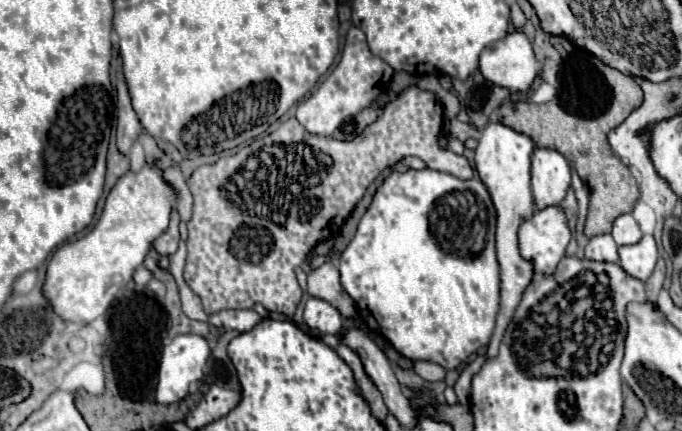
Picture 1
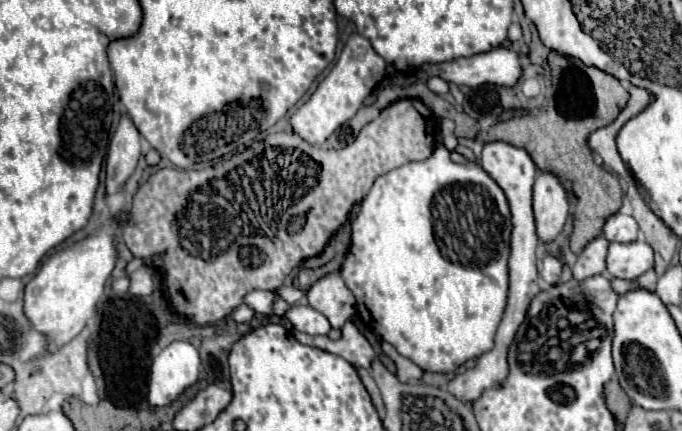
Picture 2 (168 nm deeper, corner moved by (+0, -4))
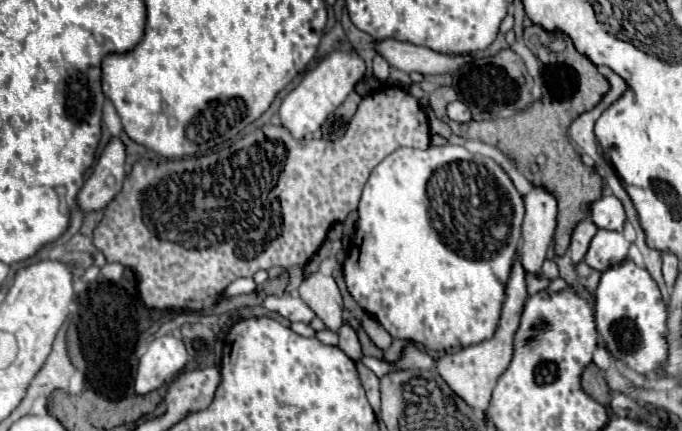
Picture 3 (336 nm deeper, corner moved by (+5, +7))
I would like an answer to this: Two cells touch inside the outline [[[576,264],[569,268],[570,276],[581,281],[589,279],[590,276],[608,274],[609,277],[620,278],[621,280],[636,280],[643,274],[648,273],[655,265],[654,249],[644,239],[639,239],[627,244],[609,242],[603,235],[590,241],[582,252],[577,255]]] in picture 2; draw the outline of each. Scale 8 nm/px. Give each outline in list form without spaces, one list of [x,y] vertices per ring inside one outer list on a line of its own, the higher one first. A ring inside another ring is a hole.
[[[603,235],[594,238],[590,241],[582,252],[577,255],[576,264],[569,268],[570,276],[581,281],[589,279],[590,276],[598,274],[607,274],[607,253],[609,249],[609,242]]]
[[[644,239],[627,244],[612,242],[607,253],[607,274],[621,280],[636,280],[655,265],[654,249]]]

